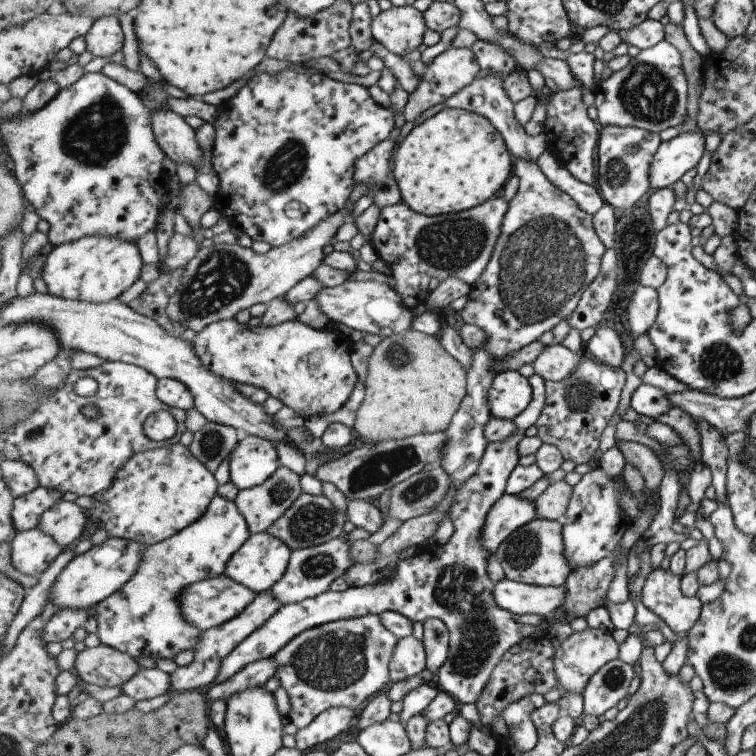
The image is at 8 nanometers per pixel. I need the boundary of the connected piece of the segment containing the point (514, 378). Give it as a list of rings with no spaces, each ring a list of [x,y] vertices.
[[[517,370],[497,375],[489,392],[489,408],[493,417],[514,420],[532,404],[534,391],[529,379]]]

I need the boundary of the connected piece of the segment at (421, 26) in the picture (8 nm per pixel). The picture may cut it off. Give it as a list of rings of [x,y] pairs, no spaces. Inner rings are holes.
[[[415,6],[392,7],[380,12],[370,24],[372,37],[389,52],[403,57],[423,44],[428,24]]]

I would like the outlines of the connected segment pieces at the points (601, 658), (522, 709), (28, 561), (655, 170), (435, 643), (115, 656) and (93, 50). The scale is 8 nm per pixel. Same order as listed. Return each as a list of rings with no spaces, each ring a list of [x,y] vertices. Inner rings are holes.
[[[586,628],[582,632],[573,633],[560,644],[555,654],[555,672],[559,678],[562,692],[579,692],[584,694],[589,680],[607,664],[619,659],[620,646],[613,638],[613,628]]]
[[[531,694],[519,702],[515,702],[505,710],[505,720],[510,739],[515,742],[517,752],[531,752],[539,741],[538,730],[531,720],[533,712],[547,705],[547,700],[539,694]]]
[[[39,527],[19,532],[10,546],[11,562],[15,570],[35,577],[45,574],[45,570],[53,564],[53,560],[63,552],[63,546]]]
[[[700,131],[678,134],[675,138],[662,142],[652,164],[652,190],[667,188],[678,180],[681,181],[691,168],[696,168],[701,162],[705,150],[705,134]]]
[[[429,618],[424,625],[423,642],[428,653],[428,668],[438,674],[445,665],[450,650],[450,631],[441,618]]]
[[[107,644],[85,648],[76,654],[73,670],[84,684],[121,687],[141,670],[135,658]]]
[[[117,16],[99,18],[85,36],[86,50],[94,57],[109,59],[123,50],[123,40],[125,34]]]

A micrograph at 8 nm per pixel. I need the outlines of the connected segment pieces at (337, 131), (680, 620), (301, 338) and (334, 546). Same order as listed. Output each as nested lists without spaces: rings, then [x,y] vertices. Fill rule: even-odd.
[[[292,69],[281,70],[273,76],[266,72],[257,71],[257,74],[249,79],[247,84],[227,104],[222,106],[224,107],[222,113],[214,125],[216,142],[215,148],[213,148],[213,152],[215,152],[213,154],[213,165],[221,180],[221,188],[215,197],[214,207],[222,211],[230,221],[235,222],[239,229],[253,238],[253,241],[264,241],[271,248],[291,244],[293,240],[297,240],[297,238],[305,236],[307,232],[311,232],[313,228],[317,228],[323,220],[329,220],[329,216],[335,216],[337,212],[341,212],[349,204],[349,198],[351,198],[353,188],[355,188],[357,162],[381,142],[388,140],[393,128],[395,128],[393,112],[379,106],[371,98],[367,89],[365,86],[359,86],[359,84],[347,84],[332,80],[327,75],[321,74],[321,71],[316,72],[311,69],[307,69],[305,73],[299,73]]]
[[[660,567],[647,576],[640,602],[678,635],[691,631],[703,606],[699,598],[683,594],[682,578]]]
[[[234,319],[221,320],[193,337],[193,346],[197,348],[197,356],[201,358],[201,362],[205,362],[205,368],[211,368],[217,376],[223,376],[225,380],[264,389],[270,397],[279,398],[280,402],[303,419],[333,414],[347,404],[358,380],[357,372],[351,364],[354,342],[349,335],[311,328],[298,319],[279,324],[279,326],[260,324],[251,330],[245,325],[239,324]]]
[[[337,538],[323,545],[293,551],[289,560],[288,572],[271,588],[273,596],[281,602],[281,606],[290,603],[301,603],[309,598],[316,598],[331,589],[331,584],[341,578],[349,568],[355,566],[351,556],[351,543]]]

